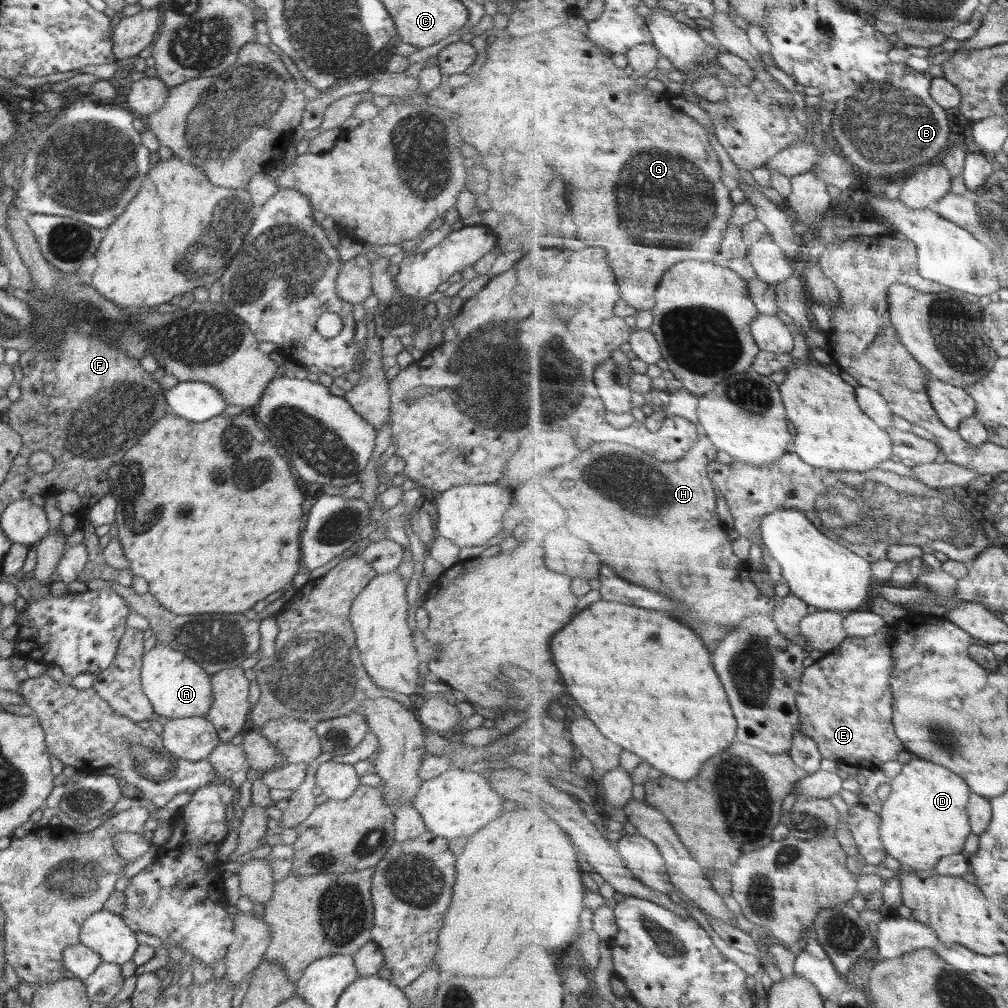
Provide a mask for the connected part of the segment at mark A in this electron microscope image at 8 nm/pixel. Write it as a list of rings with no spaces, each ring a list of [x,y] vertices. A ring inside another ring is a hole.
[[[156,644],[142,657],[142,691],[150,700],[154,712],[169,719],[205,716],[214,702],[210,677],[194,660],[164,644]]]

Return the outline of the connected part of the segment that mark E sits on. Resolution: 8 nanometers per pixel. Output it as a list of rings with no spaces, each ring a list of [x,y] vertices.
[[[888,629],[868,638],[850,637],[834,652],[820,654],[816,662],[807,668],[800,688],[798,704],[802,713],[804,732],[810,735],[821,748],[824,759],[843,762],[864,772],[880,770],[883,764],[898,761],[898,756],[908,750],[900,740],[894,726],[894,692],[892,692],[892,675],[896,670],[896,660],[891,643],[886,642]]]

